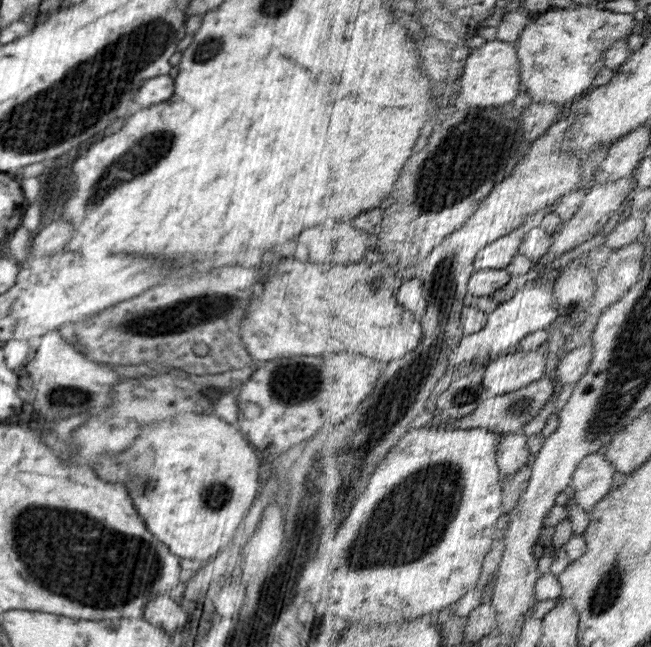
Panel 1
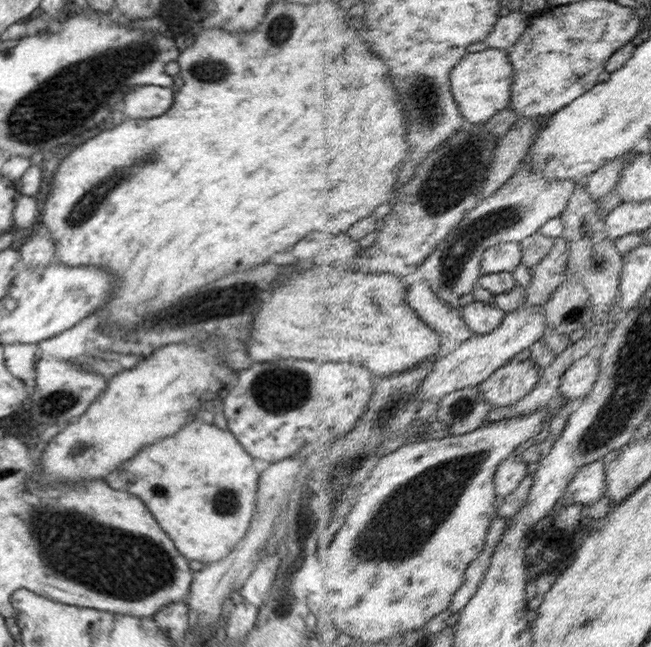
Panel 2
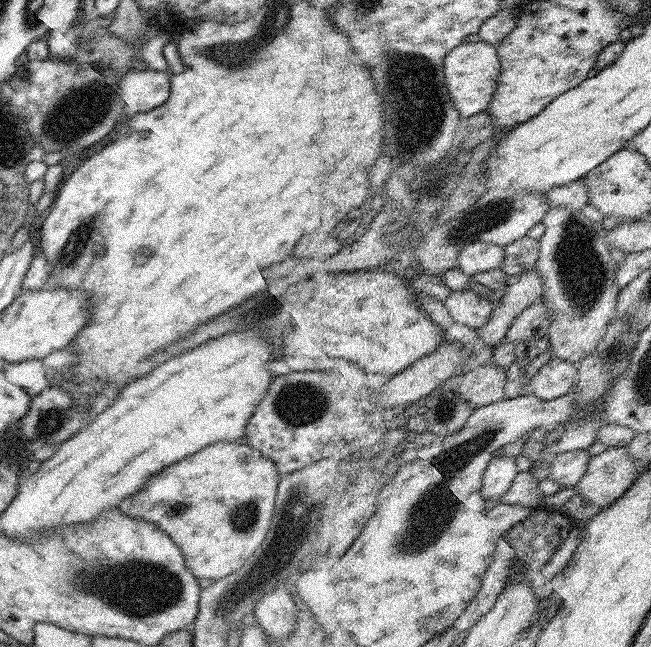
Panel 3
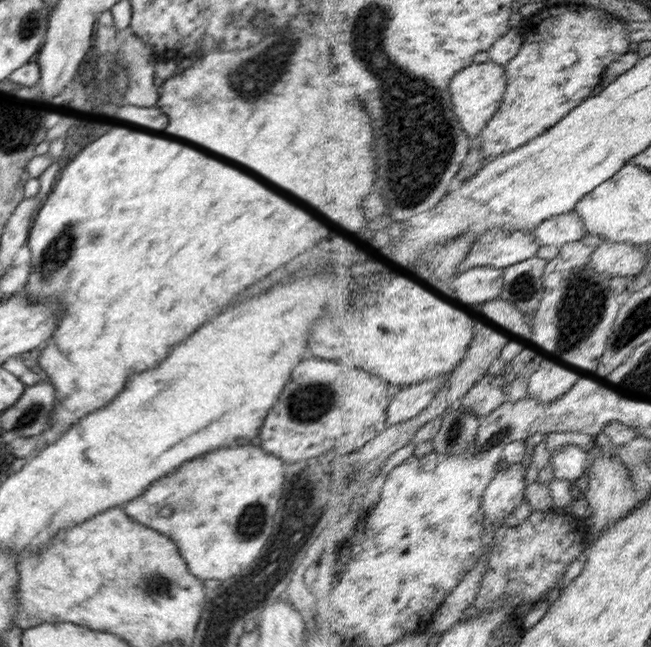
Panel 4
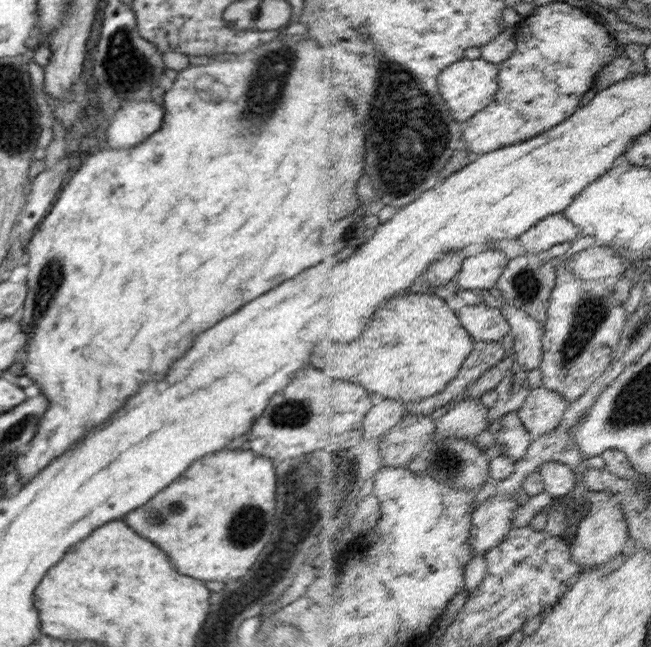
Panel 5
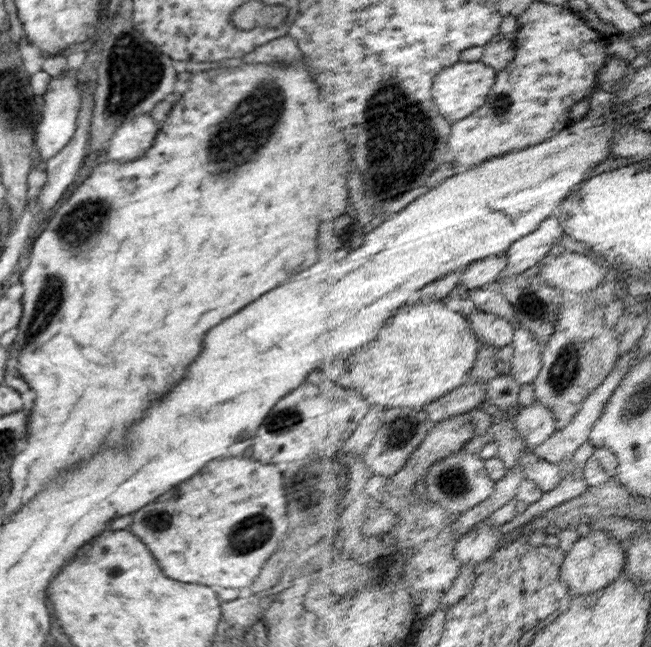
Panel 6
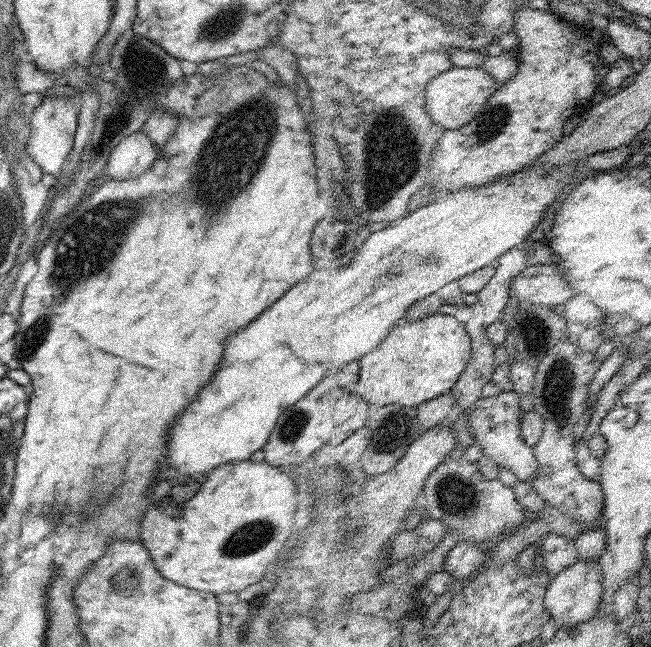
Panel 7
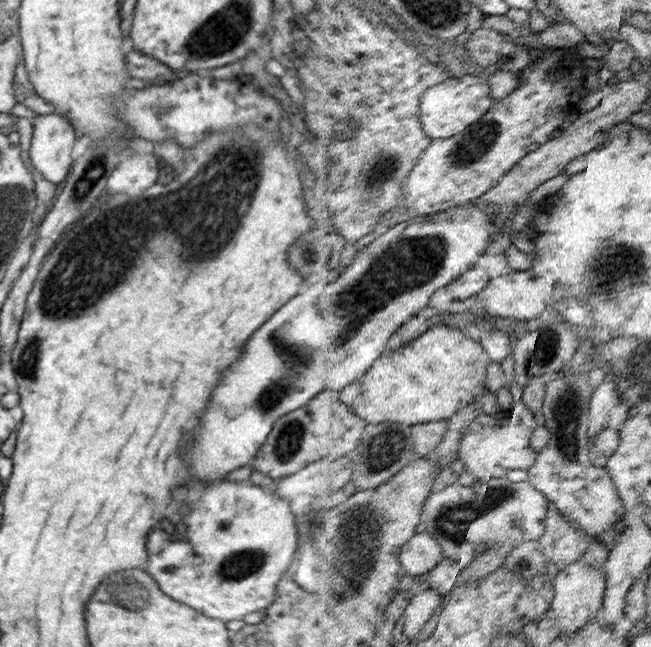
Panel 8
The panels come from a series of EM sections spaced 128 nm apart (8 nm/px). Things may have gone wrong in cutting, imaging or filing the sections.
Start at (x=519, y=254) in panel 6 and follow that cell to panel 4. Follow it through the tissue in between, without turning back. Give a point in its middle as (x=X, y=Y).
(x=562, y=231)

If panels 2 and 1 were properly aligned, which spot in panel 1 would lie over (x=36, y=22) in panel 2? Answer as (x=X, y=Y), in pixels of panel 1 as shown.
(x=45, y=26)

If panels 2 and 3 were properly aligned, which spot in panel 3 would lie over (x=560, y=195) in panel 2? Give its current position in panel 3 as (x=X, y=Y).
(x=548, y=191)

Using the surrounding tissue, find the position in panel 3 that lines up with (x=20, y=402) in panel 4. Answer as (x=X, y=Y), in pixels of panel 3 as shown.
(x=27, y=414)

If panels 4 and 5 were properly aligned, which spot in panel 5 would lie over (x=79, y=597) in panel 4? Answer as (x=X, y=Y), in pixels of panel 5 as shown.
(x=80, y=602)

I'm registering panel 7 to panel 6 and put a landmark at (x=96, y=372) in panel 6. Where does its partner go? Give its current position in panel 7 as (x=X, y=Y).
(x=100, y=365)

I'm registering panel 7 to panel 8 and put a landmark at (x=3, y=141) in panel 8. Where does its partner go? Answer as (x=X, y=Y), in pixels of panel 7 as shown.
(x=0, y=137)

